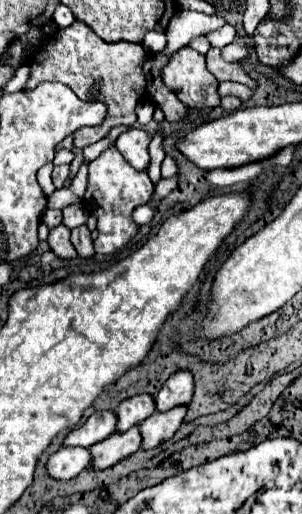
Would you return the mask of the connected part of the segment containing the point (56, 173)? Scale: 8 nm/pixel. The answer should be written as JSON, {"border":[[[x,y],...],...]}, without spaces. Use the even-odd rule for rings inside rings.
{"border":[[[61,164],[61,166],[55,166],[55,168],[53,168],[51,178],[53,178],[53,184],[55,184],[57,188],[61,188],[61,186],[65,184],[67,176],[69,176],[69,164]]]}

